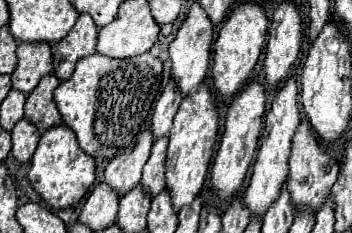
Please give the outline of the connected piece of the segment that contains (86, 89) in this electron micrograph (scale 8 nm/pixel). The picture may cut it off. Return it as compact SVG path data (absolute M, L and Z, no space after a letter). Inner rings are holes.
M92 54L78 60L70 80L54 90L54 102L68 128L74 130L80 148L90 156L114 158L140 134L158 96L162 82L162 62L154 56L140 54L134 58L114 60Z

